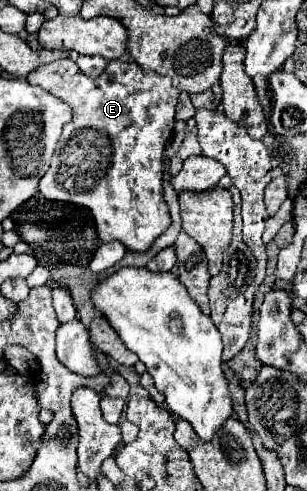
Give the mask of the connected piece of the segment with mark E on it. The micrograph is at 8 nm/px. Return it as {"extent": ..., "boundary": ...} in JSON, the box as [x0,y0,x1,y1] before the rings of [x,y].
{"extent":[27,60,179,252],"boundary":[[[57,60],[39,66],[27,76],[29,84],[41,86],[53,96],[67,102],[73,110],[73,120],[63,128],[47,174],[39,182],[43,198],[71,202],[91,210],[97,234],[103,242],[121,242],[131,252],[147,252],[153,242],[171,226],[169,206],[163,198],[163,154],[173,136],[175,104],[179,90],[173,88],[167,76],[145,74],[135,62],[111,60],[105,72],[97,78],[85,76],[73,60]]]}

